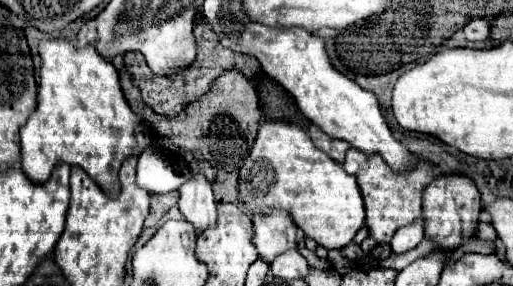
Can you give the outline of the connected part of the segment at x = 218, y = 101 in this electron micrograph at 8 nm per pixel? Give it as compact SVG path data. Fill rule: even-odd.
M127 70L119 72L121 76L121 88L123 94L135 114L139 114L145 124L149 126L149 132L155 136L167 136L173 140L173 144L183 146L187 150L195 150L195 146L201 146L205 160L213 168L223 168L227 172L239 170L249 156L249 150L253 146L259 122L261 122L261 110L259 110L259 100L255 94L255 88L251 82L239 72L239 70L225 70L213 84L211 90L199 96L195 102L189 102L187 108L175 116L161 116L155 113L141 98L141 92L133 86L131 76Z

